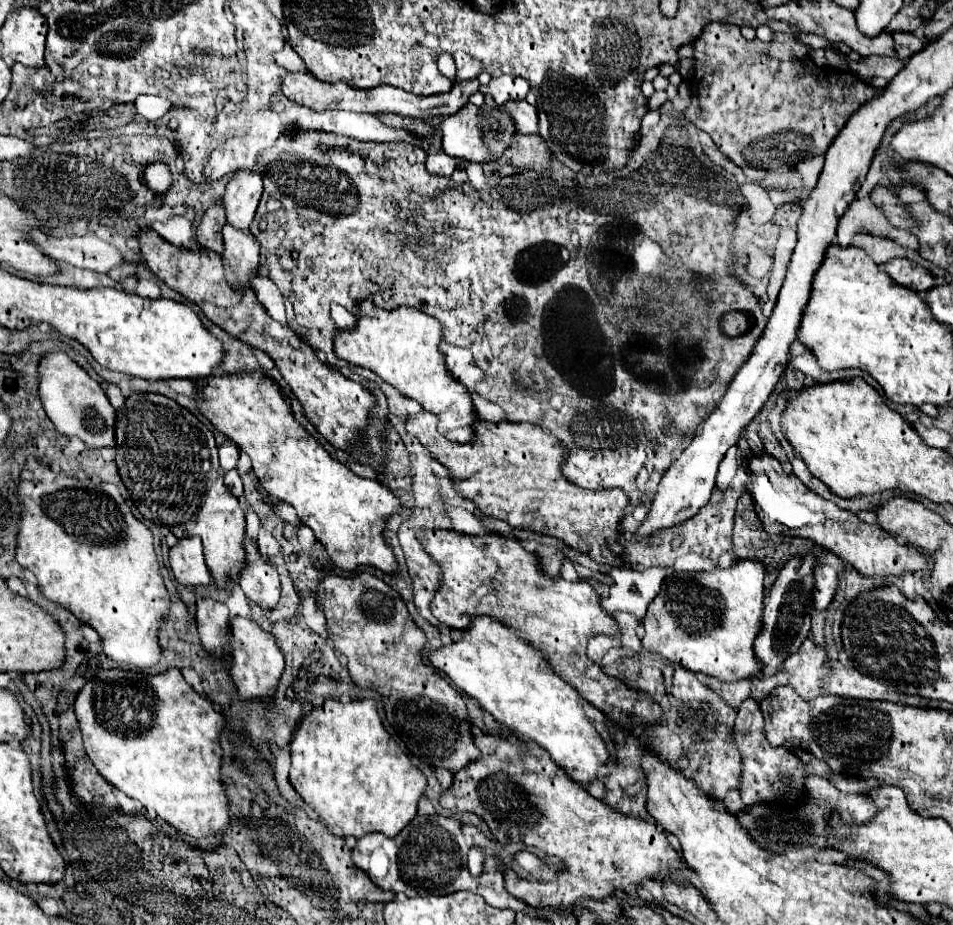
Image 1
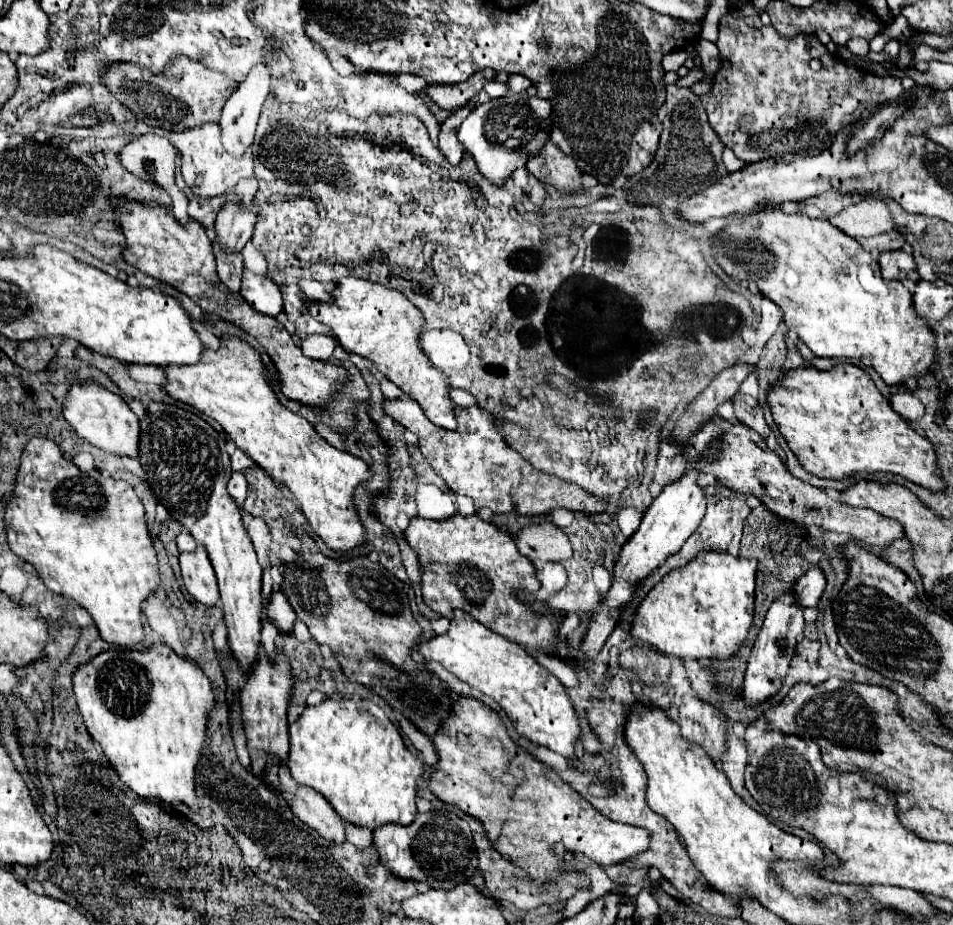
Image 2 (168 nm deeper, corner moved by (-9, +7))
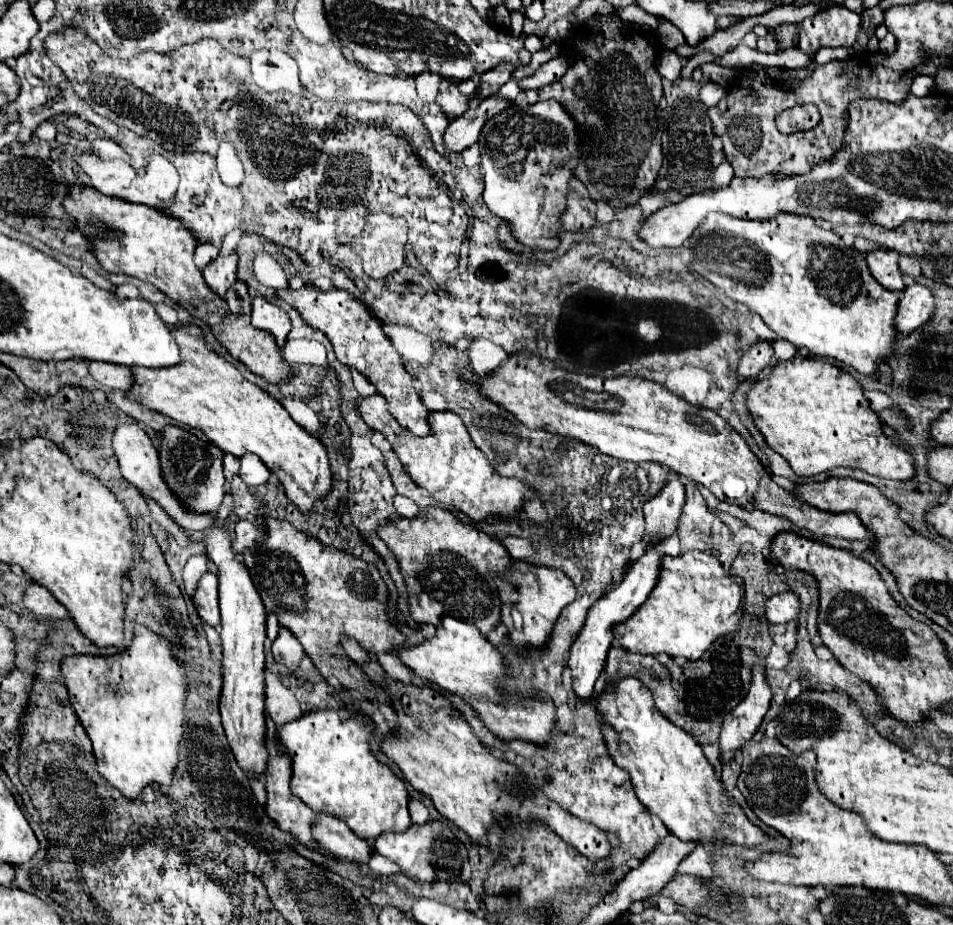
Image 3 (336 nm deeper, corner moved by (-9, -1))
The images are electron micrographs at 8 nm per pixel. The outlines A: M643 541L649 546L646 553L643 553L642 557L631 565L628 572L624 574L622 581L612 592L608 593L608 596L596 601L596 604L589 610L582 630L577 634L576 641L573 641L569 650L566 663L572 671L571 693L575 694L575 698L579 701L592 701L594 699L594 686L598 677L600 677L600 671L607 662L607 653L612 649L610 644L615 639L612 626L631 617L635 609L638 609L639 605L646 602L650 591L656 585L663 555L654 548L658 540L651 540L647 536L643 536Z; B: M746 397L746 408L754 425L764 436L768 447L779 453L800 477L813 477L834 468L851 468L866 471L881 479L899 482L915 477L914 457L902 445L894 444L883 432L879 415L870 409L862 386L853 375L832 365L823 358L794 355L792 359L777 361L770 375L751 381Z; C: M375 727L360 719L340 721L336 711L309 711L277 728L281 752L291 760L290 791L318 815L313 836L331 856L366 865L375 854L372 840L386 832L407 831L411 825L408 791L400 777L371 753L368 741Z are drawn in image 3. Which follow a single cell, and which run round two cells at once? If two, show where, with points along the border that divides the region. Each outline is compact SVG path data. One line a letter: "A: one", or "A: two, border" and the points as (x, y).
A: one
B: one
C: two, border (317, 814), (320, 811), (331, 814), (339, 818), (359, 836), (371, 841)

